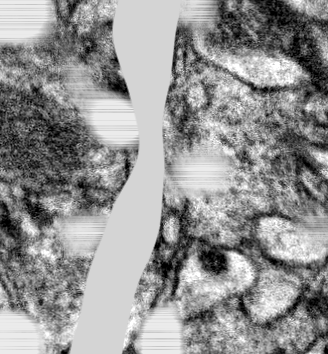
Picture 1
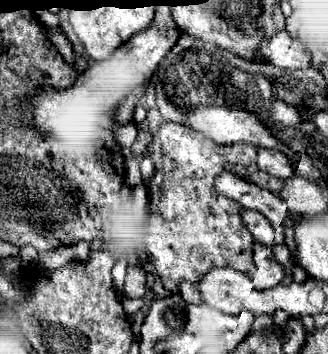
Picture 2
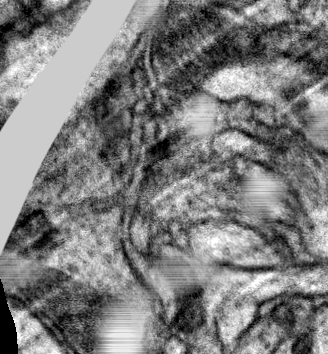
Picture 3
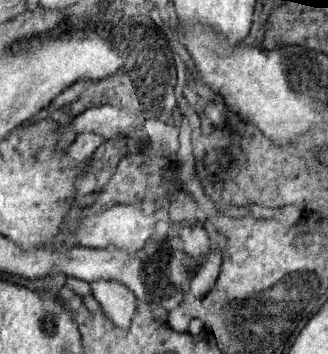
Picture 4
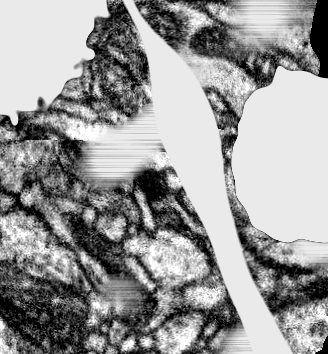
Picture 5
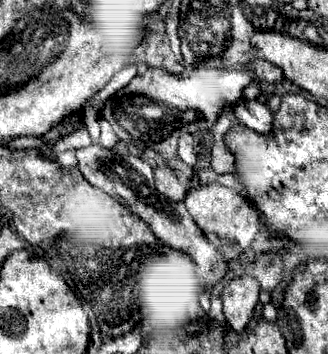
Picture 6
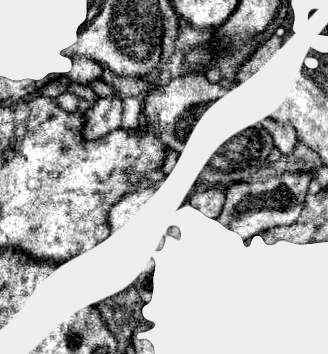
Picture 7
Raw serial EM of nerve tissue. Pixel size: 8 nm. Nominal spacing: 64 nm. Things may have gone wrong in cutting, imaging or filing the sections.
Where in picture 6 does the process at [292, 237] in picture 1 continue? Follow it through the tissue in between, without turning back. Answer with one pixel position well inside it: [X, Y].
[224, 215]

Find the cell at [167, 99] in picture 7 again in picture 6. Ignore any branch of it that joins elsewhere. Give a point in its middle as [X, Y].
[157, 108]

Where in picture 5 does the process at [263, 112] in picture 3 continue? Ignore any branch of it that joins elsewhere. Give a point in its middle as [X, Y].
[217, 102]

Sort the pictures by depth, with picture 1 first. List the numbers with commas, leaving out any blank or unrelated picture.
1, 2, 3, 4, 5, 6, 7

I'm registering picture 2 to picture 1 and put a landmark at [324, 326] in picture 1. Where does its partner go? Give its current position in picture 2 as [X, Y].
[279, 352]

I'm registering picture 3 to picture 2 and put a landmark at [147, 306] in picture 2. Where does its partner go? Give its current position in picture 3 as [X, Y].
[155, 264]

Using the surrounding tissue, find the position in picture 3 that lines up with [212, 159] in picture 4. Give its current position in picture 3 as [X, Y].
[121, 150]

